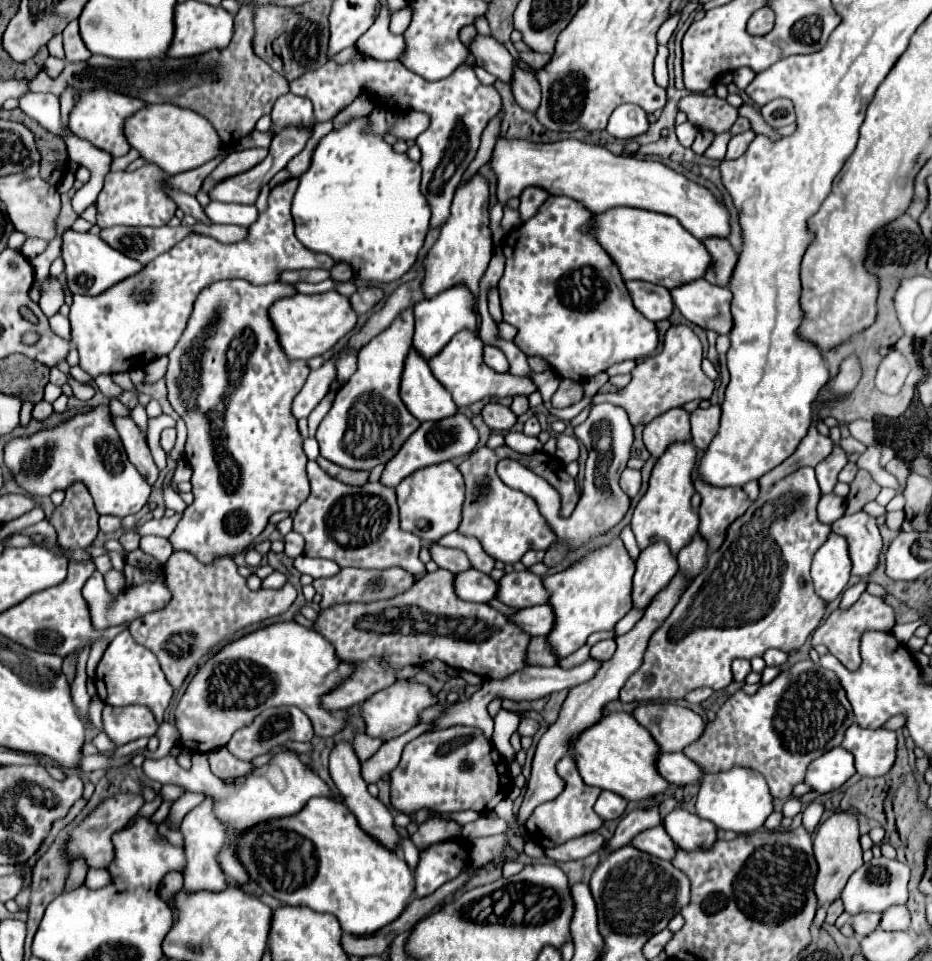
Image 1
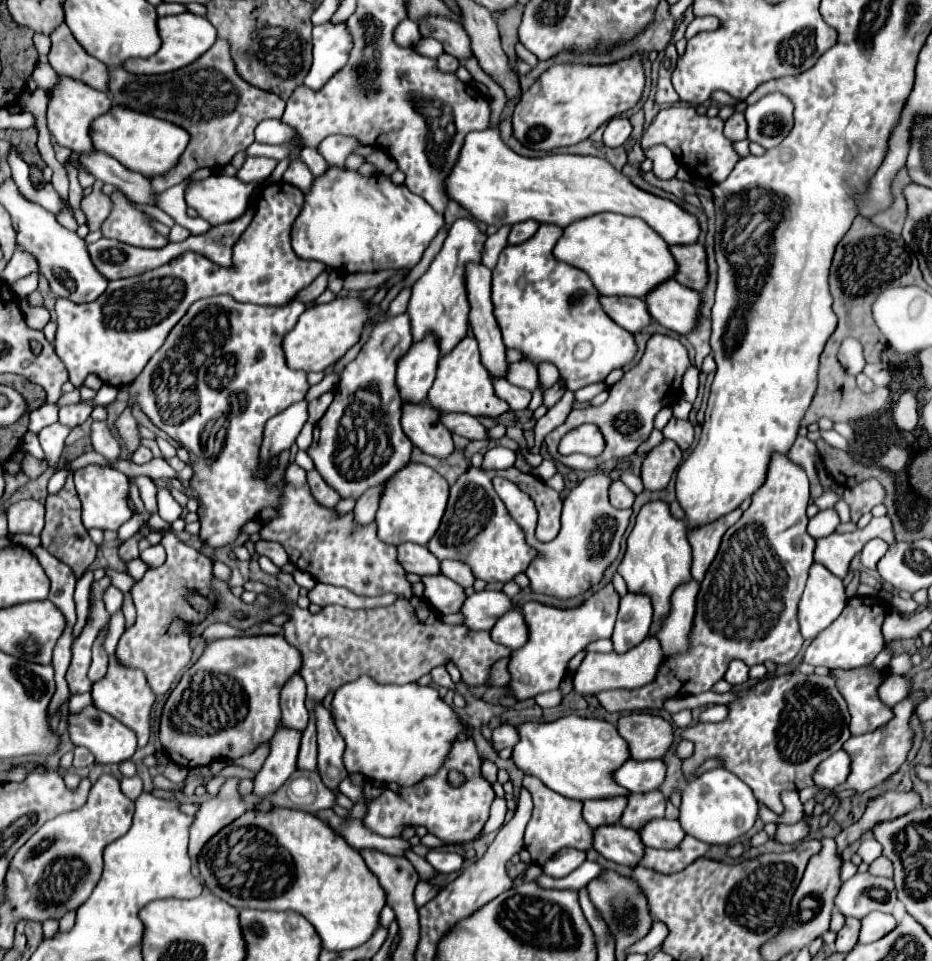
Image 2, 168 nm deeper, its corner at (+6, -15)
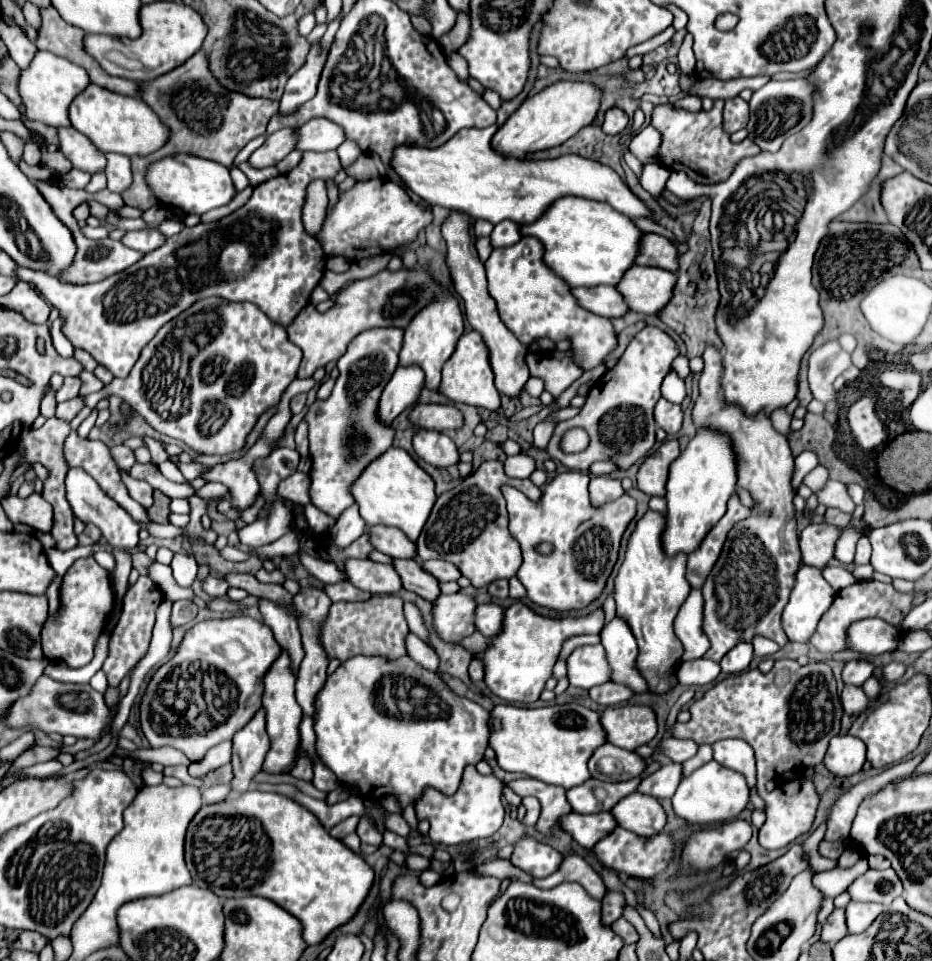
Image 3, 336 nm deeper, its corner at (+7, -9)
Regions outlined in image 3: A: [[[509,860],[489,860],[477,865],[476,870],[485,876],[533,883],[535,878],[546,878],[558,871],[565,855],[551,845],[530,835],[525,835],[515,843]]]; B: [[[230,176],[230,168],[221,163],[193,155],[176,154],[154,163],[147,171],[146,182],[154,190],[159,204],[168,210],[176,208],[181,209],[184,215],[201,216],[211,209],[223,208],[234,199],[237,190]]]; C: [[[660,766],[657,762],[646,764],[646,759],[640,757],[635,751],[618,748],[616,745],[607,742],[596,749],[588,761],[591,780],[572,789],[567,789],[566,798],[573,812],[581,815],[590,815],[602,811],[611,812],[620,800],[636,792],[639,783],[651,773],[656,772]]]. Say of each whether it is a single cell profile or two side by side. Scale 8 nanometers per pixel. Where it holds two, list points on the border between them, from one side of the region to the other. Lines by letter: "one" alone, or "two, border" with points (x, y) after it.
A: two, border (509, 859), (512, 863), (535, 877)
B: one
C: two, border (648, 764), (638, 777), (630, 780), (605, 781), (591, 778)

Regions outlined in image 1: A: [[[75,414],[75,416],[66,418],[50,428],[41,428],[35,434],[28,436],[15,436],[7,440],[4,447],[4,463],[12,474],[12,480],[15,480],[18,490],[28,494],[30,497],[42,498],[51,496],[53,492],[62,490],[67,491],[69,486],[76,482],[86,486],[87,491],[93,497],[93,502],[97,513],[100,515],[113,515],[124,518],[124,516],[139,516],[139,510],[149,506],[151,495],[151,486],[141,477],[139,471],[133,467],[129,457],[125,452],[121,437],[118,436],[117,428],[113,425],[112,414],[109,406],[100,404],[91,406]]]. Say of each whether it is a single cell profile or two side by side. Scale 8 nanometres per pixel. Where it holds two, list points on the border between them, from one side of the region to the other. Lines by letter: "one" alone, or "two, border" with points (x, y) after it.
A: one

